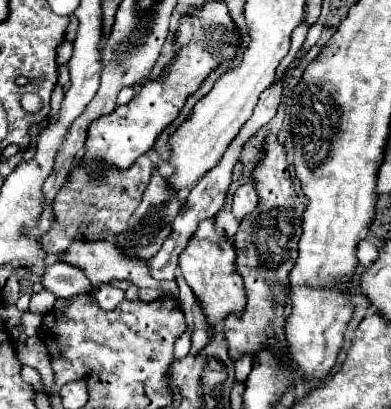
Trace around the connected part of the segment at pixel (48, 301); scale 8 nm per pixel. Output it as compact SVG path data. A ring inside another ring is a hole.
M43 290L39 297L37 293L34 293L30 299L29 310L34 314L44 316L54 309L55 301L56 297L48 290Z

